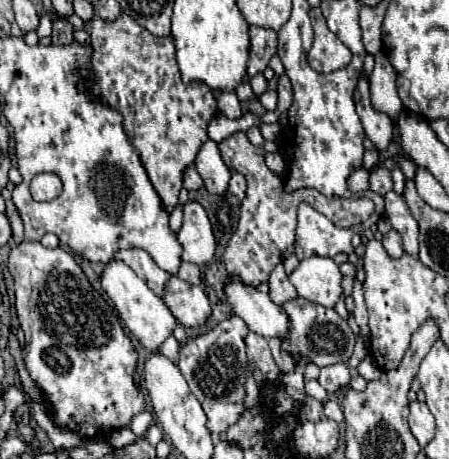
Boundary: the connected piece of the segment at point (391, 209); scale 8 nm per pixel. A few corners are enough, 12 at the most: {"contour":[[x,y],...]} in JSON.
{"contour":[[388,192],[386,218],[406,254],[418,254],[418,222],[404,196]]}

